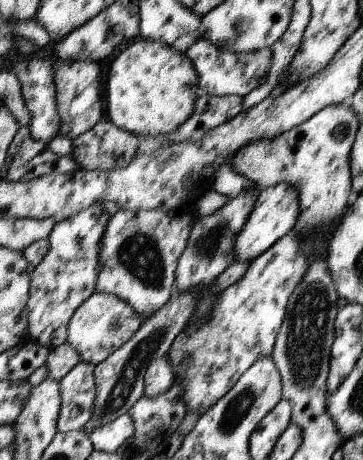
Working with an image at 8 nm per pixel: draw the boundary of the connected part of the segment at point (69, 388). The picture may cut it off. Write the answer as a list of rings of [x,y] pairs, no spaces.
[[[80,361],[61,381],[60,394],[63,401],[60,403],[59,421],[56,423],[58,432],[82,430],[91,417],[91,410],[97,393],[94,380],[95,365]]]

